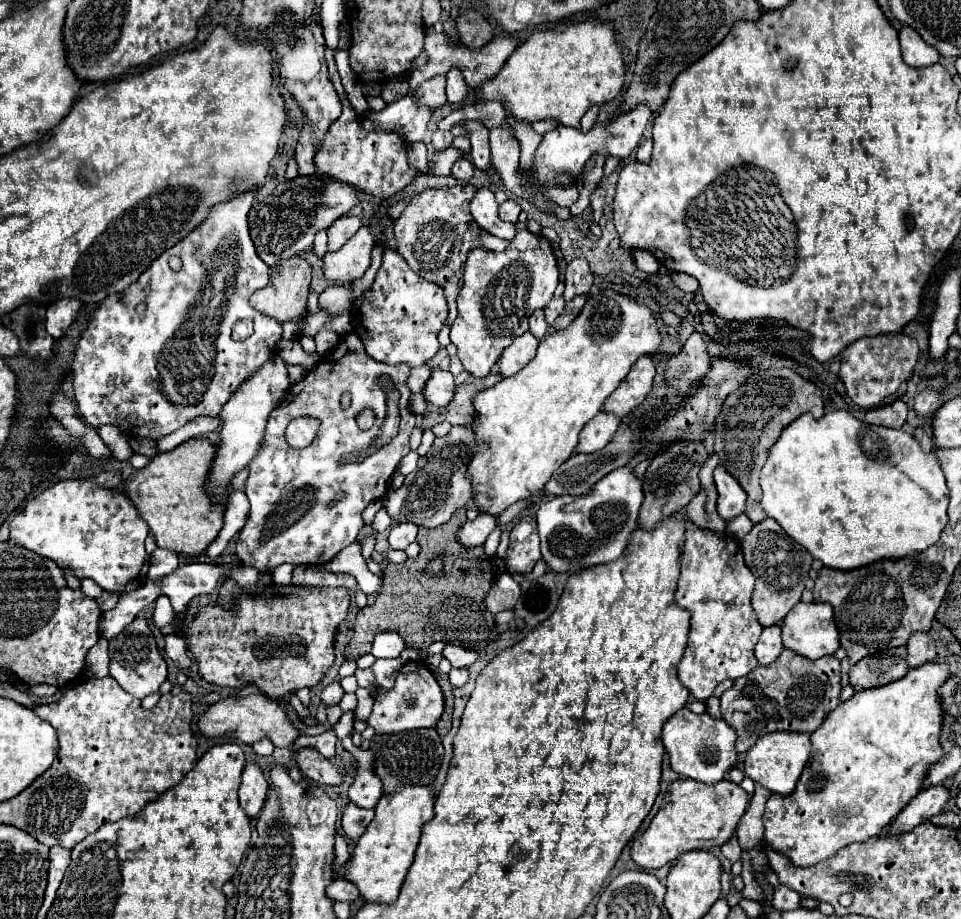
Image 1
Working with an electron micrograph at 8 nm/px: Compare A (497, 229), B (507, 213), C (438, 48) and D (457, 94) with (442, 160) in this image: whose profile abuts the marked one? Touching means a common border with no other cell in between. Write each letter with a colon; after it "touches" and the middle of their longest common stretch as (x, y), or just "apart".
A: apart
B: apart
C: apart
D: apart

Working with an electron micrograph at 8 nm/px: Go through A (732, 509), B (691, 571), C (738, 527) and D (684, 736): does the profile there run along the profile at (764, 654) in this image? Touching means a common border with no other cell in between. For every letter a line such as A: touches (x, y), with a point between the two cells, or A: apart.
A: apart
B: touches (754, 647)
C: apart
D: apart

